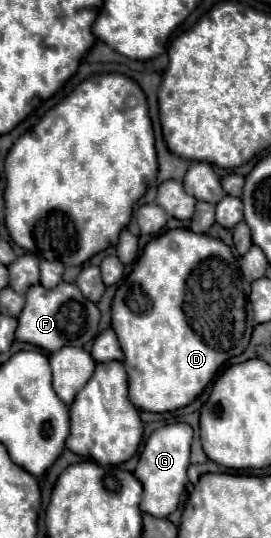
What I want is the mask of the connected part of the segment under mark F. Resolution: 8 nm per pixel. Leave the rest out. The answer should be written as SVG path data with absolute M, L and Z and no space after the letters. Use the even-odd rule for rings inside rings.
M62 282L58 288L44 288L36 284L26 292L26 306L18 316L18 332L16 340L34 344L46 352L56 352L62 346L84 346L98 334L100 310L94 302L86 300L86 314L84 314L84 296L76 284Z

